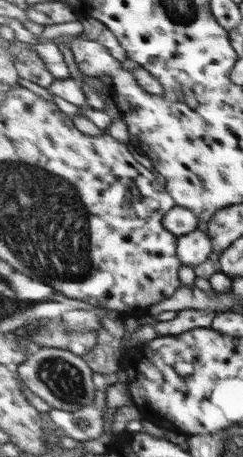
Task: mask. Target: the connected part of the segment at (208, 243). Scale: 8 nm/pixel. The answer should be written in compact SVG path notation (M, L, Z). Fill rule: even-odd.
M198 230L180 237L179 255L186 266L196 269L197 266L208 261L214 252L214 240L210 237L209 232L204 233Z

